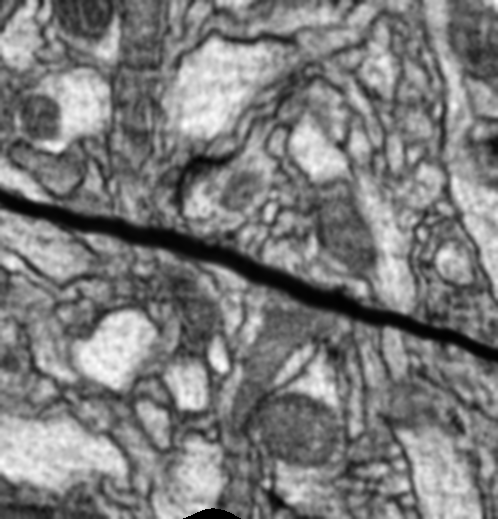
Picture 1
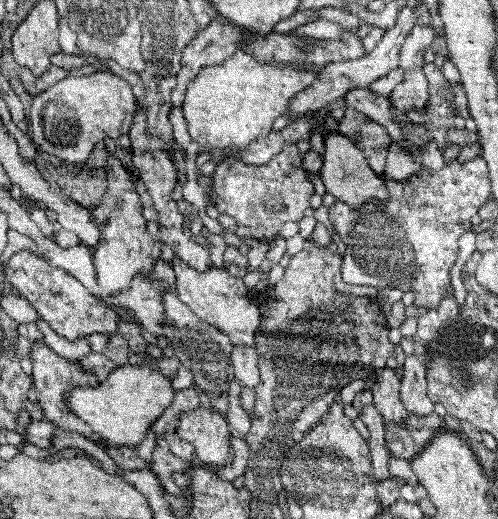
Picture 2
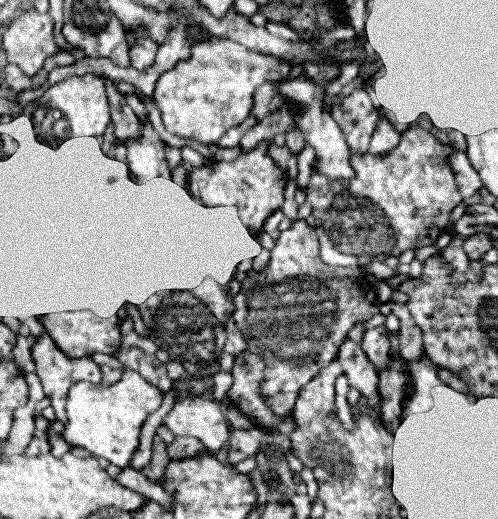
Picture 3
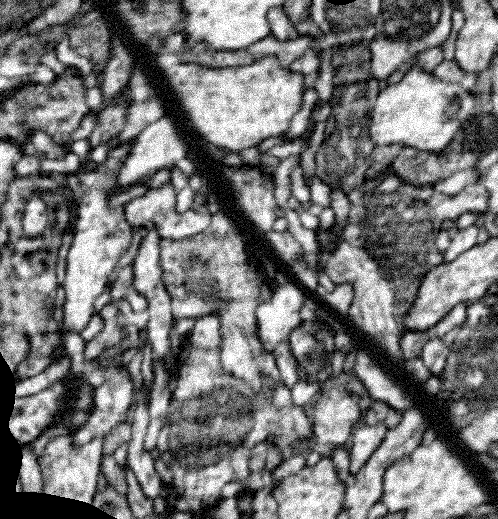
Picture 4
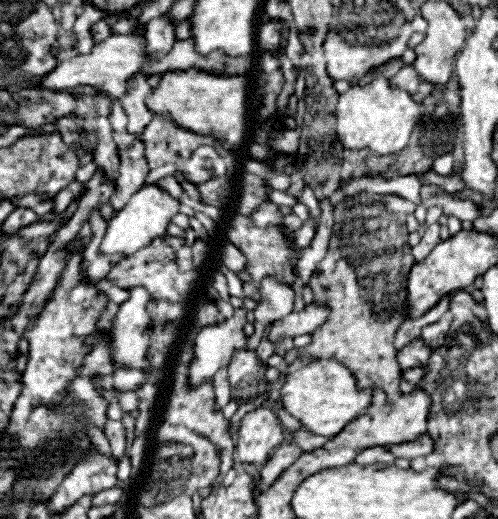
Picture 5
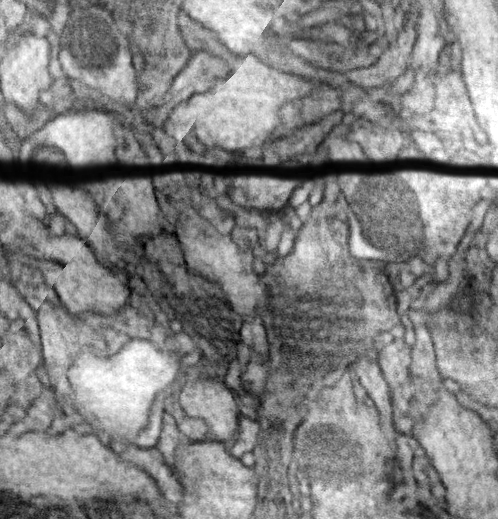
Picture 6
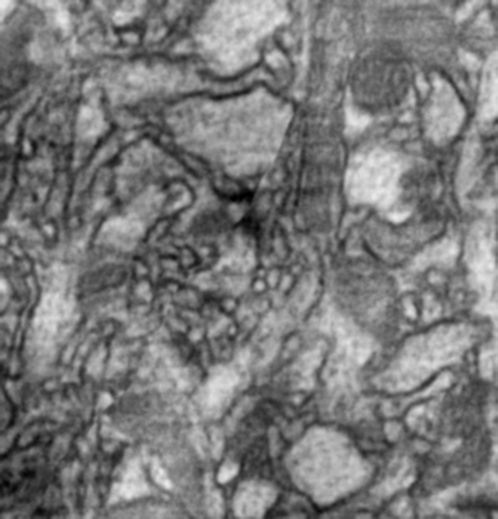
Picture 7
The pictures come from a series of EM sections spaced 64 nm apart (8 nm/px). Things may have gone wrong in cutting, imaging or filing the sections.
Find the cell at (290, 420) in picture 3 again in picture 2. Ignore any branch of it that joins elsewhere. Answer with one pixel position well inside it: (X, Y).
(248, 398)

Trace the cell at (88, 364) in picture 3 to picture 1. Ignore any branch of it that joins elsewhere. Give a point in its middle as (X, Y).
(49, 339)

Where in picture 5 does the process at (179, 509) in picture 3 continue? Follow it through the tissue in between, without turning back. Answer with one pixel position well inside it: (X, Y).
(230, 516)

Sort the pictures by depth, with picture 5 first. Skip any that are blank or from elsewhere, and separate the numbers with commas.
5, 4, 7, 1, 2, 6, 3

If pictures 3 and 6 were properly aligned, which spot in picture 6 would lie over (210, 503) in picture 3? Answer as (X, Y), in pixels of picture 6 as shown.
(215, 491)

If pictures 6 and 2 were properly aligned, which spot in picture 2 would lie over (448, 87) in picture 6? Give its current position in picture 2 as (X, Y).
(441, 77)

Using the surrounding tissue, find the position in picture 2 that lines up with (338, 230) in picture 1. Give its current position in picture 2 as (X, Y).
(375, 250)

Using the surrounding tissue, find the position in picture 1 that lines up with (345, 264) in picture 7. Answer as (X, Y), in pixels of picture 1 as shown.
(101, 202)

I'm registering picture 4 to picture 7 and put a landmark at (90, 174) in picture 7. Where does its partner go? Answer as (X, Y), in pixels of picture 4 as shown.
(129, 84)

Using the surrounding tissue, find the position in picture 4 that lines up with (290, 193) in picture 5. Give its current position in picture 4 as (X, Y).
(302, 197)

